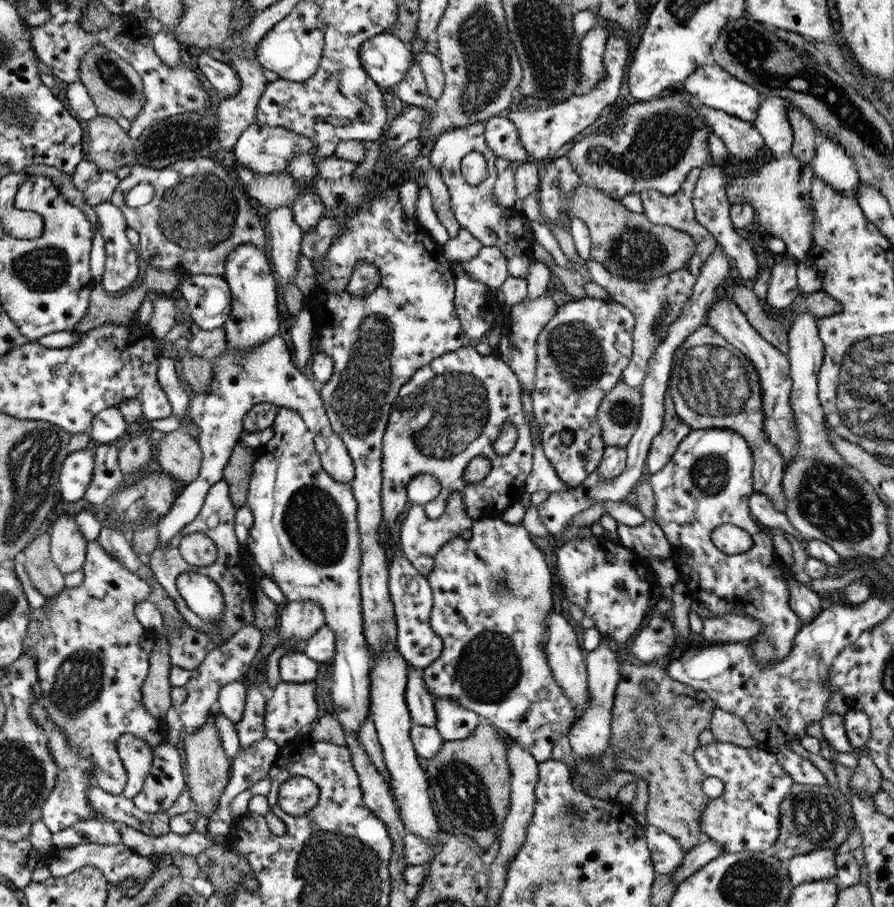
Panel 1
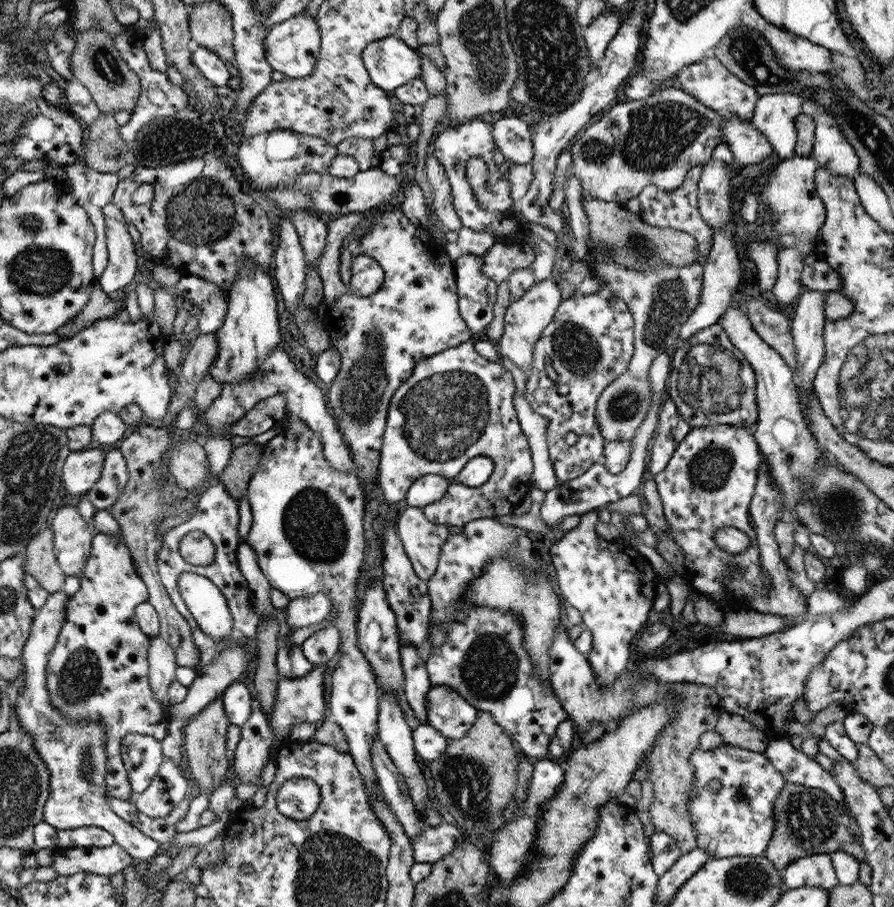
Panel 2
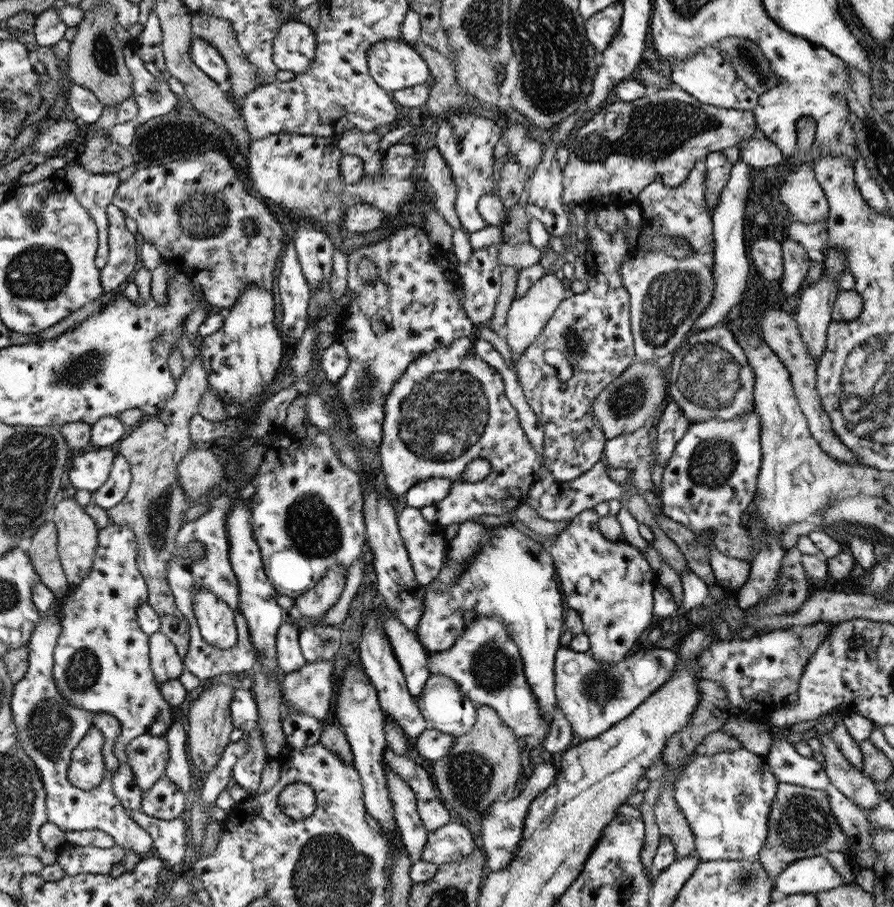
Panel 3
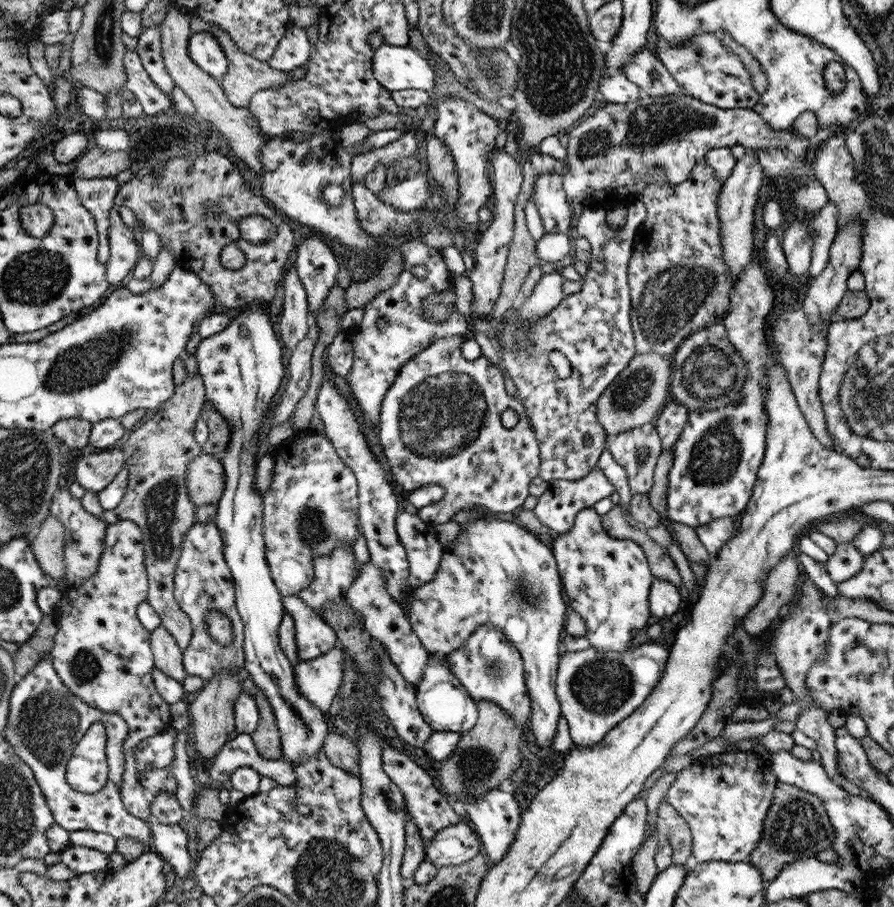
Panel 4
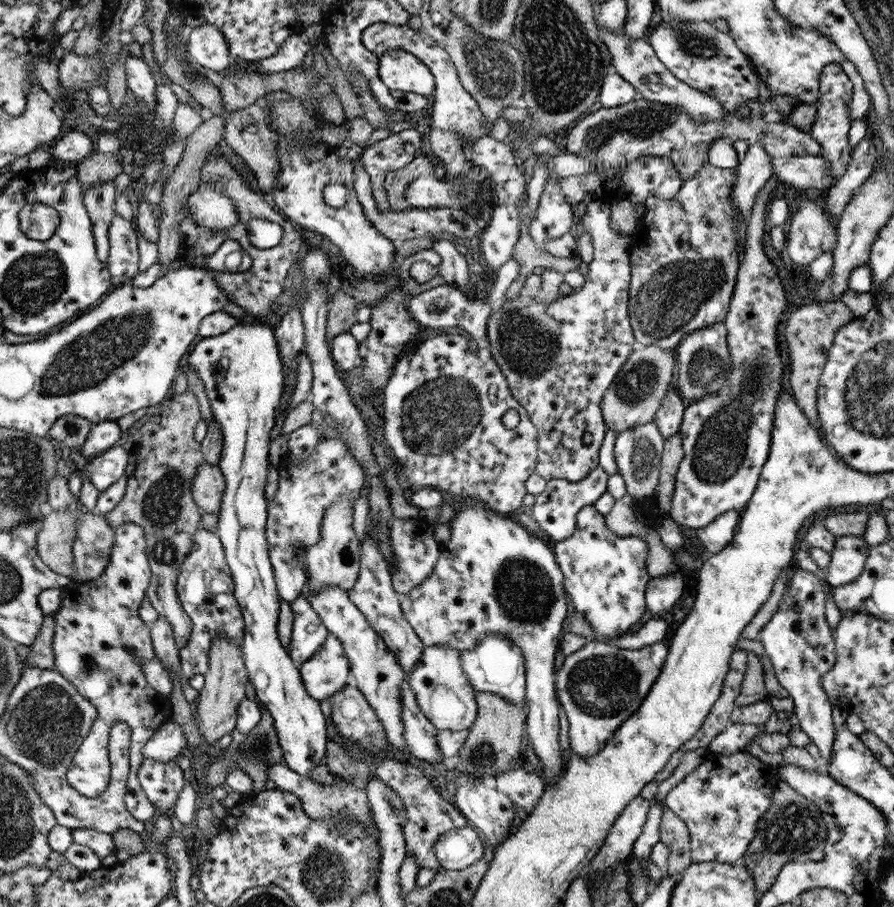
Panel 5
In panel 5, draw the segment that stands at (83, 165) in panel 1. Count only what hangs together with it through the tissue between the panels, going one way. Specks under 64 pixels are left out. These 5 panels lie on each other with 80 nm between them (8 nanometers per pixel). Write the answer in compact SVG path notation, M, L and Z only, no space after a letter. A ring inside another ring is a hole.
M114 181L93 184L84 191L85 206L90 212L92 231L95 232L98 258L105 263L110 257L110 227L116 213L115 198L118 193Z

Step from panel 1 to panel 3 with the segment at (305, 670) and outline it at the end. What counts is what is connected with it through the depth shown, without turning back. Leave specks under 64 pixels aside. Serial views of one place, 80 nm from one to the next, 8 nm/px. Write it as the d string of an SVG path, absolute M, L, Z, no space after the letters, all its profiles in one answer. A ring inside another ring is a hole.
M287 616L279 626L277 635L277 655L279 665L285 674L301 669L307 664L303 651L299 647L299 627L296 620Z

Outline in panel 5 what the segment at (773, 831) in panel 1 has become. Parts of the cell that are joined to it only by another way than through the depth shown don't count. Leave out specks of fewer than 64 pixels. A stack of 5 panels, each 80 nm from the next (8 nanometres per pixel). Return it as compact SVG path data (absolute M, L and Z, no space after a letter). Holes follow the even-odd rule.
M744 751L712 758L714 768L708 772L705 759L700 768L687 775L665 796L664 806L686 823L694 863L741 863L744 852L756 836L756 823L768 810L773 792L780 784L777 769Z

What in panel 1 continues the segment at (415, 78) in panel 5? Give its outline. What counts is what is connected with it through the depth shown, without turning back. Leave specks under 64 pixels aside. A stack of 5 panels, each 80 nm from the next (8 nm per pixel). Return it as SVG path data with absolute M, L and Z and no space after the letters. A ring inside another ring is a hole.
M391 32L377 34L360 47L362 63L375 83L396 88L413 65L413 52Z

